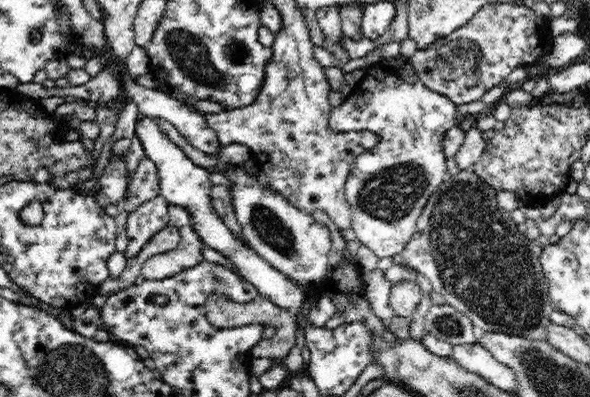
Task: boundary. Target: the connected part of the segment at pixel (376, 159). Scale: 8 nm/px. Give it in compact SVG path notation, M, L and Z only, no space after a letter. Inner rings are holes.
M402 54L393 59L381 60L374 69L366 69L365 78L354 93L340 107L332 108L328 127L333 133L368 131L379 137L375 148L356 156L346 180L347 203L352 211L350 227L359 242L379 258L401 254L414 236L419 217L426 209L430 196L446 177L447 156L442 141L451 128L459 125L459 120L456 105L449 98L443 97L443 94L435 94L425 87L416 77L410 58Z

